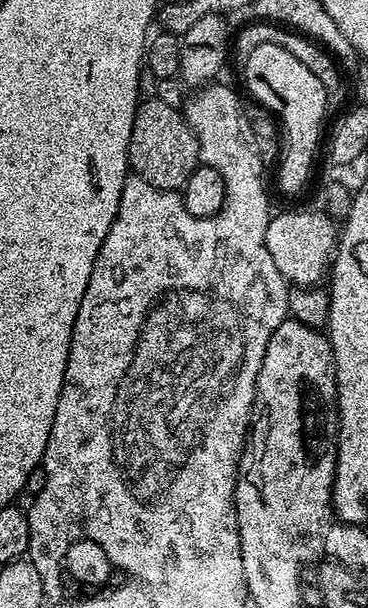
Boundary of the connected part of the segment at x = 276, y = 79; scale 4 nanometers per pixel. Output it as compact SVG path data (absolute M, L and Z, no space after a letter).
M261 43L252 48L245 59L247 89L268 110L275 111L282 122L282 139L286 144L278 163L278 187L284 194L294 195L305 189L314 171L314 154L320 151L324 139L324 124L328 117L326 90L320 85L320 77L316 77L308 65L292 57L288 49L280 49L280 45Z

